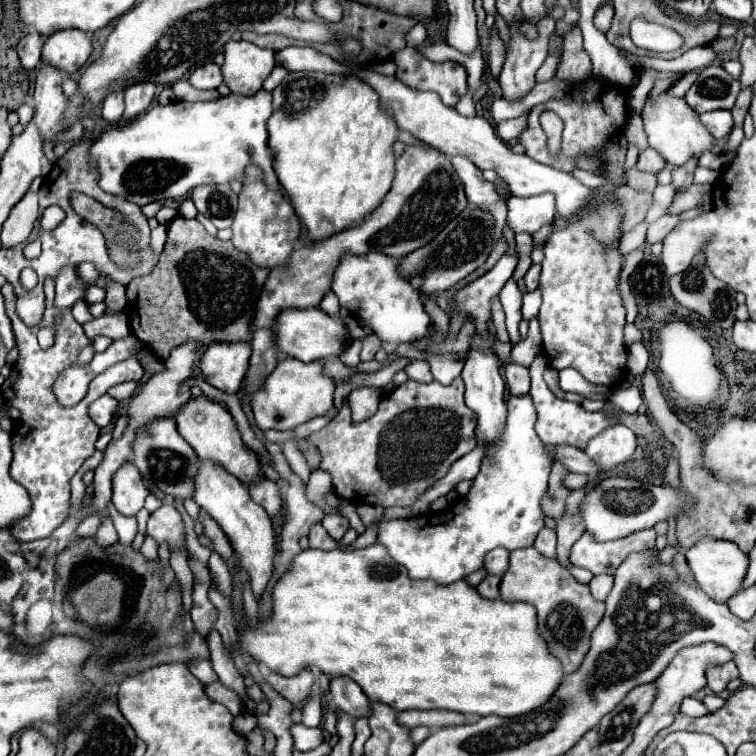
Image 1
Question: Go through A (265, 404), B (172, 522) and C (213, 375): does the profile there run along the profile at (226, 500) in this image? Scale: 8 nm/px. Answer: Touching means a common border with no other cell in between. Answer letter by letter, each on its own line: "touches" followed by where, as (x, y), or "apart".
A: apart
B: apart
C: apart

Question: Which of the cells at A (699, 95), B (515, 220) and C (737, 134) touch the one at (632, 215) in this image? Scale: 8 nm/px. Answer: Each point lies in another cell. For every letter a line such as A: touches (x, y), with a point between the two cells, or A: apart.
A: apart
B: apart
C: apart

